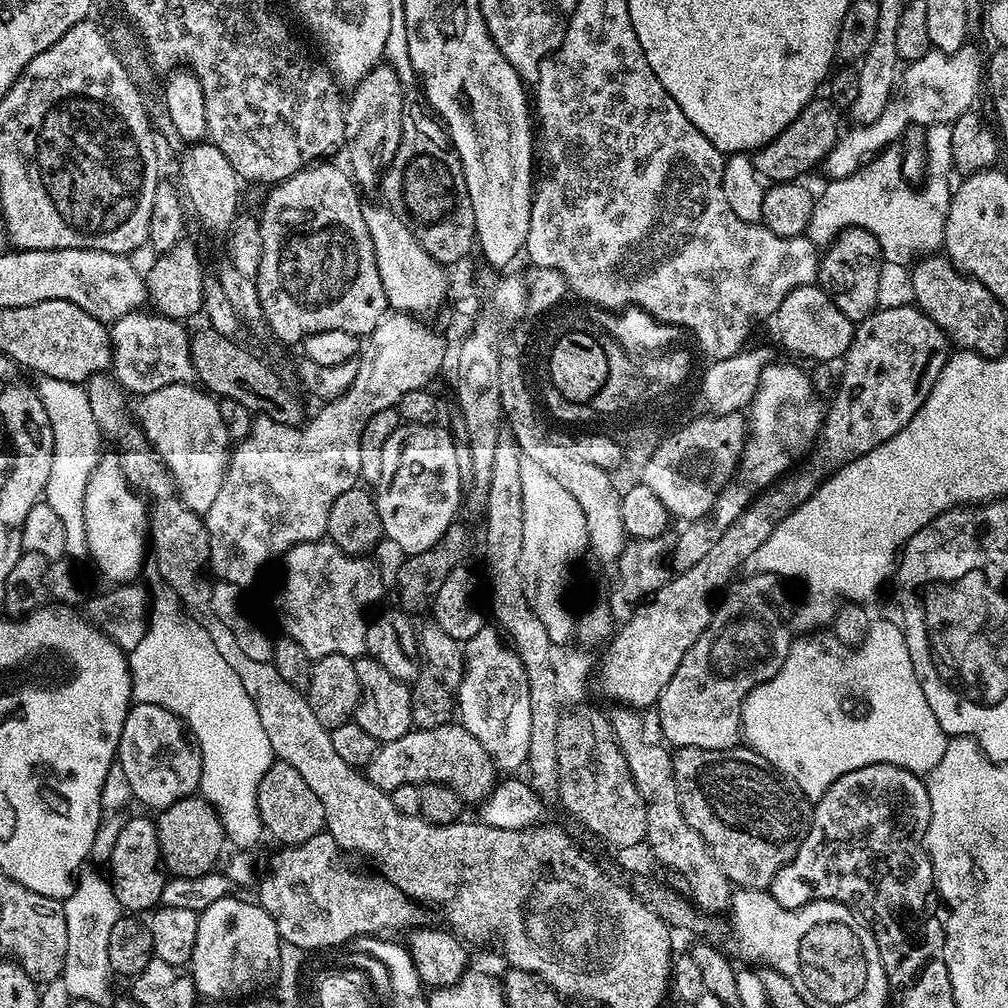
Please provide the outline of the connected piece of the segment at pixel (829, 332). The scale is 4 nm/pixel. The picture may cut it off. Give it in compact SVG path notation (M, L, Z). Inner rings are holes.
M816 284L798 286L782 298L782 306L778 306L774 317L776 336L780 344L788 352L801 356L804 360L836 360L848 353L852 341L854 322L834 306L824 289Z

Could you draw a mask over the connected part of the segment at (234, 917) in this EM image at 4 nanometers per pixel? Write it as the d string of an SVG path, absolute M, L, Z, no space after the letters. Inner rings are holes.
M231 894L226 897L218 899L212 906L208 906L199 913L200 921L198 922L198 938L194 938L194 954L190 961L190 971L192 973L192 981L196 987L197 993L201 997L209 996L212 1000L236 1000L239 996L247 997L249 994L247 992L252 992L255 990L259 984L264 984L268 979L270 981L273 979L274 973L280 965L279 962L279 946L281 943L280 935L278 934L278 926L274 922L274 918L271 916L265 908L261 908L259 903L253 902L252 904L248 900L239 900L236 894Z

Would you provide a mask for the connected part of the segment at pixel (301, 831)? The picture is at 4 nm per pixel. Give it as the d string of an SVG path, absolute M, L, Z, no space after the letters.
M273 762L270 770L266 770L258 786L258 810L265 833L281 840L279 843L284 846L305 844L310 838L325 831L324 811L322 802L318 802L318 794L306 786L302 774L298 774L298 770L289 764Z

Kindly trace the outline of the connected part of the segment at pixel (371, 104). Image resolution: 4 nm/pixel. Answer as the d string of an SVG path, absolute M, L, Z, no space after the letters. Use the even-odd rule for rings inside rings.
M380 64L355 85L352 98L345 105L344 152L348 154L353 181L361 191L381 185L383 174L397 153L406 107L406 95L402 91L404 86L391 66Z

